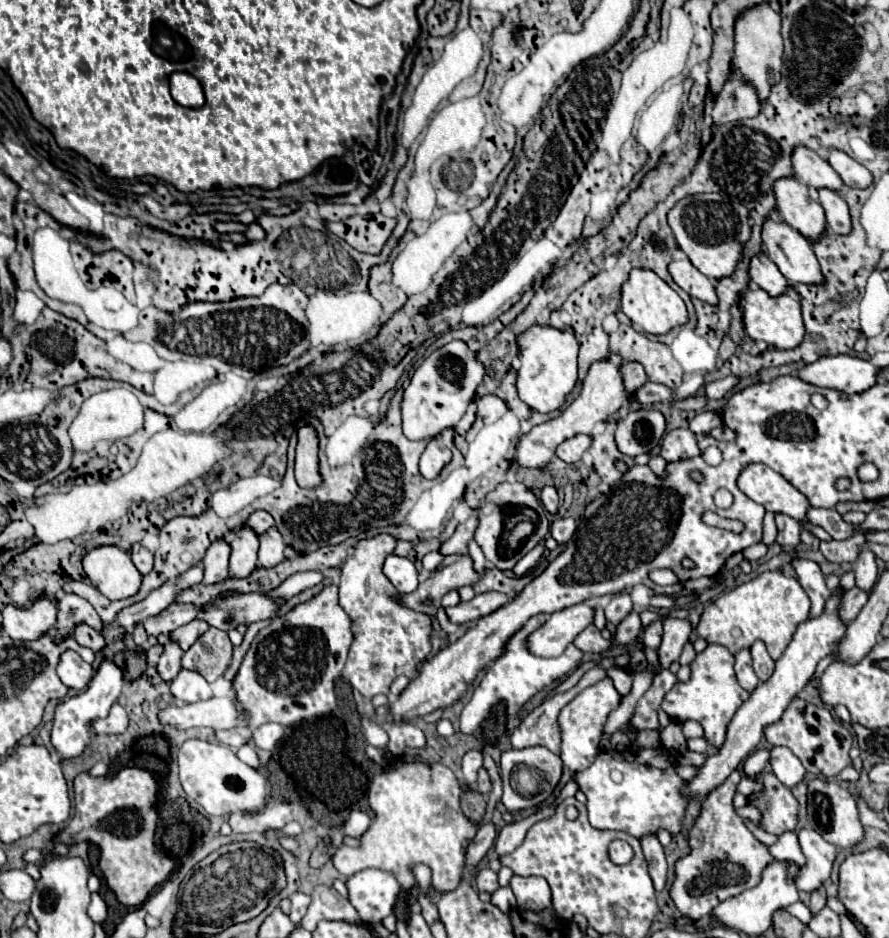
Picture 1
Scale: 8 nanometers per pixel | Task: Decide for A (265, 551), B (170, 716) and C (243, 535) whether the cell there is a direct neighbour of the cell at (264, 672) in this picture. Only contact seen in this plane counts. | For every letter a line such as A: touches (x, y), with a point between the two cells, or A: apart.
A: apart
B: touches (234, 704)
C: apart

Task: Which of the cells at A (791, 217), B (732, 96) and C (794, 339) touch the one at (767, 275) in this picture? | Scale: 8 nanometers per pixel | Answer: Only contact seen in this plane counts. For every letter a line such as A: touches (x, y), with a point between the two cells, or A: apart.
A: apart
B: apart
C: touches (766, 291)

